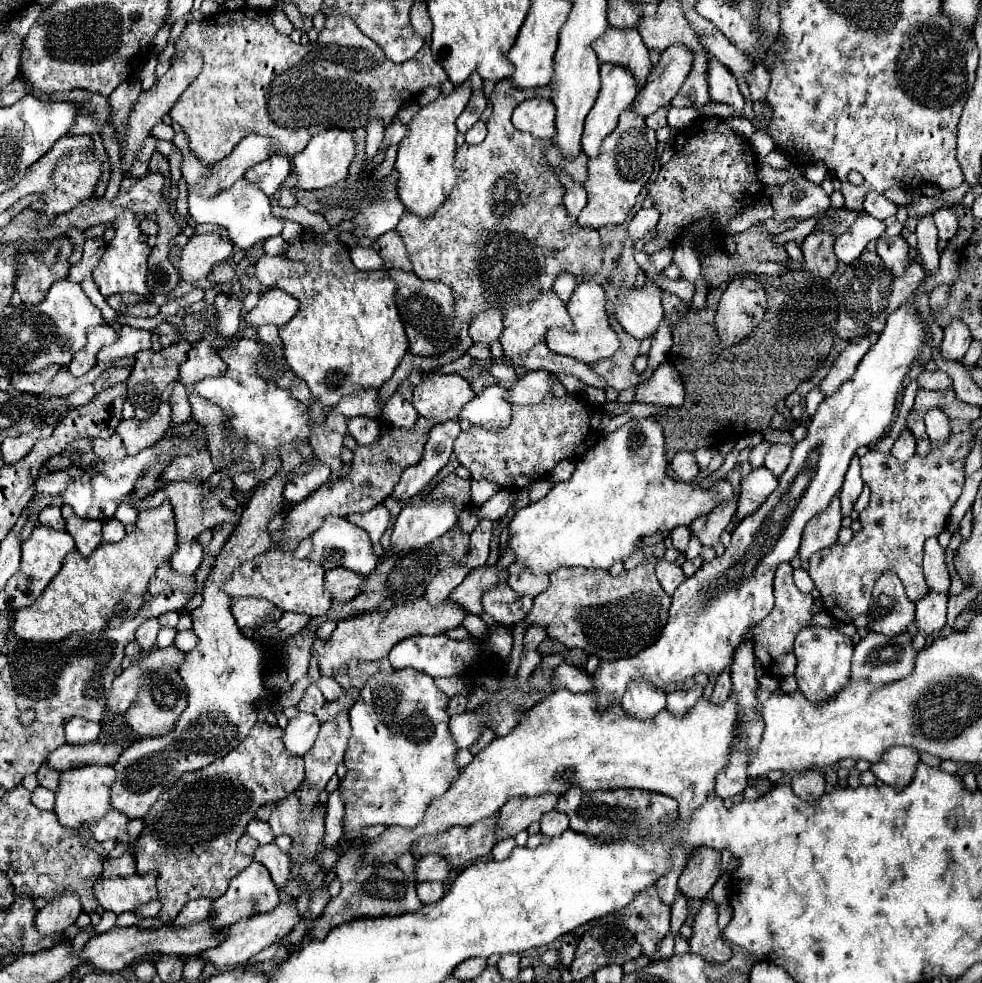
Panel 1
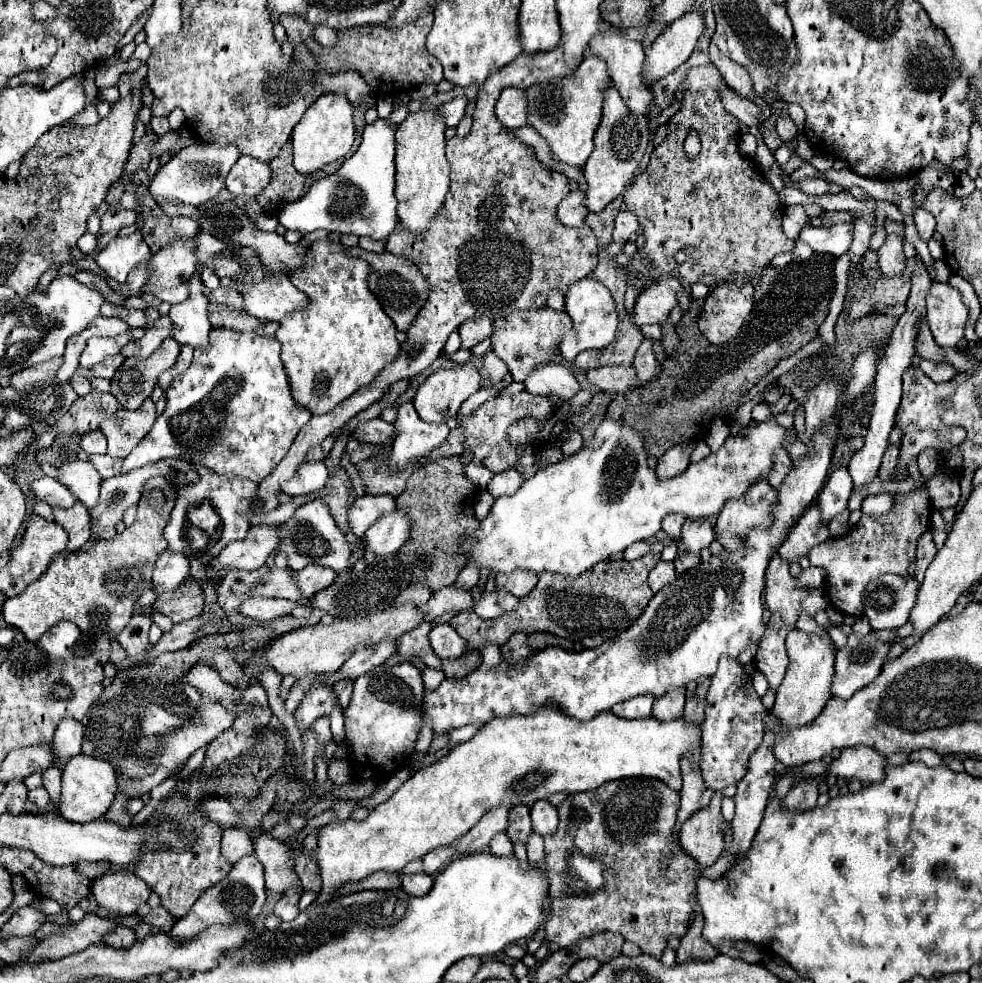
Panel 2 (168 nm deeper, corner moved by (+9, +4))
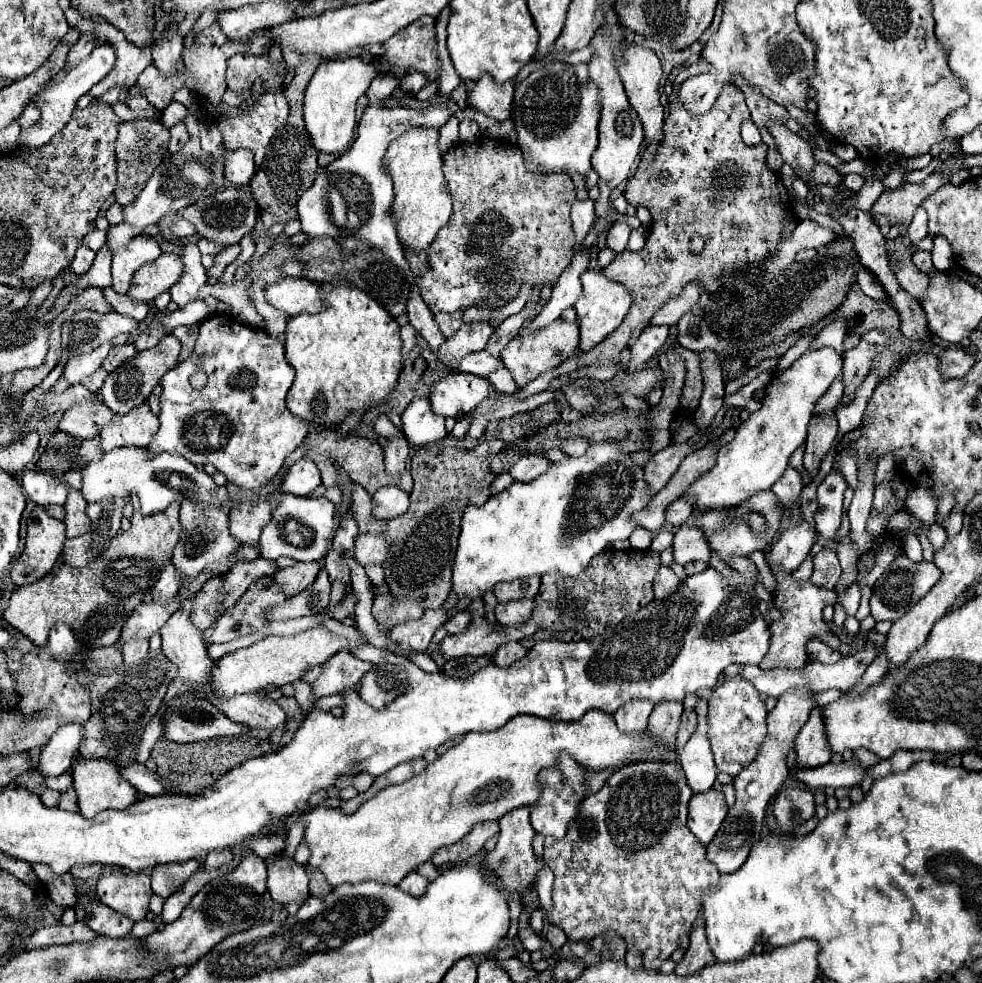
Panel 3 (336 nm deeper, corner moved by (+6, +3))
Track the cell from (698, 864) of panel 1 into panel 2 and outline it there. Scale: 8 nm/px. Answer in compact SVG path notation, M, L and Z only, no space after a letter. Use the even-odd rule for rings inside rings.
M715 792L709 806L693 812L679 830L679 842L683 850L697 860L701 868L711 866L723 850L723 814L721 792Z

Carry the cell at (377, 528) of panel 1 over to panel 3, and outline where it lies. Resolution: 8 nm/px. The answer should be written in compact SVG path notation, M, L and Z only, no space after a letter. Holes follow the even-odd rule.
M382 487L372 495L372 517L374 519L392 519L402 515L408 509L408 493L398 487Z

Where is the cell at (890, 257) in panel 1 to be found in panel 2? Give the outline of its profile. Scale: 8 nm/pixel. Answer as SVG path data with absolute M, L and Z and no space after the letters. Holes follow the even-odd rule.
M889 234L885 244L879 248L879 266L885 276L903 274L907 258L903 254L903 238L897 234Z

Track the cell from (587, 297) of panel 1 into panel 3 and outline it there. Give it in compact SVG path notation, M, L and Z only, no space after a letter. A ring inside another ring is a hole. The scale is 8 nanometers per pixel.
M584 271L580 281L582 281L584 291L582 291L580 299L576 301L574 309L578 313L578 323L580 323L580 345L578 347L580 347L580 351L586 353L620 327L622 319L628 313L632 299L630 299L630 293L620 283L606 279L606 275L602 271Z

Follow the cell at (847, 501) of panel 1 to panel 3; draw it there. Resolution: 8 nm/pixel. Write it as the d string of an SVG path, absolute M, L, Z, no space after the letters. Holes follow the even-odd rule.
M832 471L818 485L818 511L816 511L816 531L824 539L834 539L840 519L842 519L842 499L846 491L846 479L842 473Z

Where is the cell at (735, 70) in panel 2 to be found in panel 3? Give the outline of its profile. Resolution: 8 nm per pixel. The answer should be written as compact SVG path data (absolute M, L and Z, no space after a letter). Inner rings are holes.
M734 75L734 77L732 77L732 83L744 93L746 103L748 103L748 109L750 109L750 113L752 113L752 121L754 121L758 127L764 127L764 125L766 125L766 119L770 119L770 117L774 117L774 119L778 119L778 121L782 121L782 123L786 121L786 117L788 117L786 109L780 107L780 105L776 105L776 103L770 101L768 97L764 97L756 87L750 87L740 75Z

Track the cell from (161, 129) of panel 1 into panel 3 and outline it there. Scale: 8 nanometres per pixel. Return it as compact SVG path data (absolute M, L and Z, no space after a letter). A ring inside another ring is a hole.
M172 101L170 107L166 107L162 111L162 119L160 121L164 123L164 127L172 129L176 123L184 121L184 117L186 117L186 107L182 103L178 103L178 101Z

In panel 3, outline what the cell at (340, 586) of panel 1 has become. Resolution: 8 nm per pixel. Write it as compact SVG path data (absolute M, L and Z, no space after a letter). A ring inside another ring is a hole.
M296 563L294 567L286 567L276 571L274 581L286 591L288 597L294 597L302 593L306 587L310 587L320 573L320 563Z

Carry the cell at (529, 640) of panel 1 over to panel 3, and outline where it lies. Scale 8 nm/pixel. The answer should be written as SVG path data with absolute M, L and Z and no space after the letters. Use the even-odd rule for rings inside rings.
M510 641L510 643L504 643L502 647L498 647L498 651L494 653L494 663L498 667L508 667L512 665L514 661L522 659L526 655L526 649L522 643L518 641Z

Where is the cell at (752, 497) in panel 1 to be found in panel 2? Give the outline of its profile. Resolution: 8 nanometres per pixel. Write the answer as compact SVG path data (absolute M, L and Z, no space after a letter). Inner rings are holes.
M755 482L739 500L727 500L717 516L715 532L745 538L749 530L771 528L771 506L777 502L777 490L769 482Z

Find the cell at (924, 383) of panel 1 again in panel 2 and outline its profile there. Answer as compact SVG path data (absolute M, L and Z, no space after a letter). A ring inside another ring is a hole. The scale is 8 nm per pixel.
M921 360L919 368L921 368L933 382L949 382L949 380L957 374L957 370L955 370L951 364L945 364L945 362L937 364L937 362L929 362L929 360Z

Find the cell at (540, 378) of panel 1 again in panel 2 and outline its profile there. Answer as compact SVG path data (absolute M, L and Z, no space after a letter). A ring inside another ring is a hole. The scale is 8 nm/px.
M549 362L529 374L529 378L525 380L525 390L541 396L557 394L561 400L569 402L581 390L581 386L567 366Z

